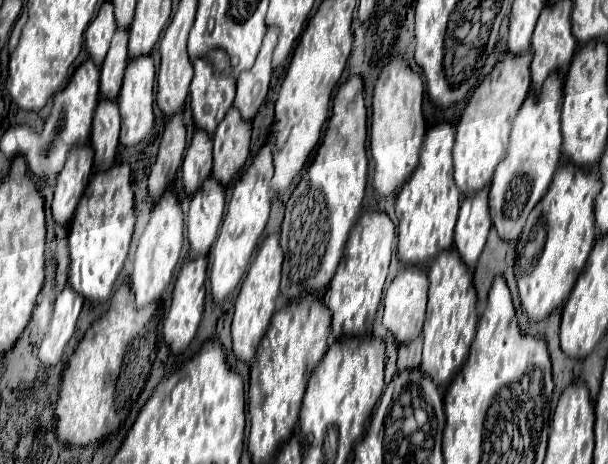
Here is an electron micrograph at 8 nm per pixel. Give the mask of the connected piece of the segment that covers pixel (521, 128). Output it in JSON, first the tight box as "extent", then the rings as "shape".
{"extent":[489,73,563,241],"shape":[[[551,73],[539,93],[527,95],[517,117],[511,123],[509,149],[507,149],[505,159],[495,169],[491,191],[489,191],[491,221],[503,241],[511,241],[521,235],[527,215],[539,203],[539,199],[547,193],[553,173],[559,165],[561,101],[563,101],[563,81],[557,73]]]}

